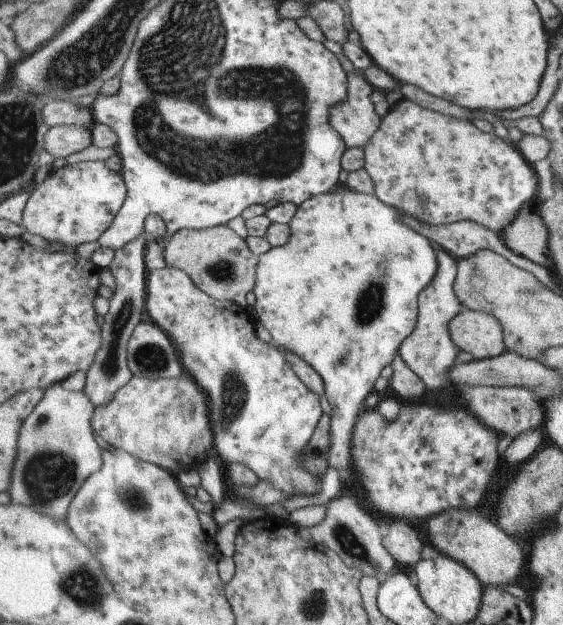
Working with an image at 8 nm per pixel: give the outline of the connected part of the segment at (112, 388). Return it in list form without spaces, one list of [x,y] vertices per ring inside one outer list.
[[[146,232],[127,246],[116,252],[115,260],[109,270],[115,278],[116,289],[110,300],[110,311],[105,316],[102,326],[102,346],[97,353],[96,361],[88,370],[88,381],[84,393],[91,399],[96,410],[108,405],[113,397],[135,375],[127,364],[127,342],[133,336],[134,330],[143,318],[143,310],[146,309],[148,293],[148,266],[146,265],[146,248],[151,240]]]

